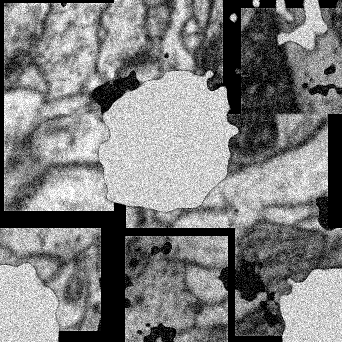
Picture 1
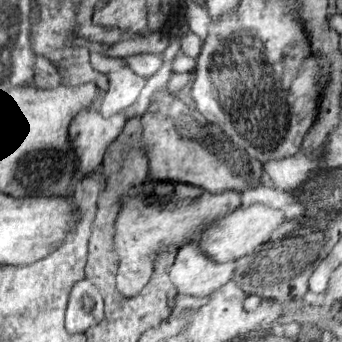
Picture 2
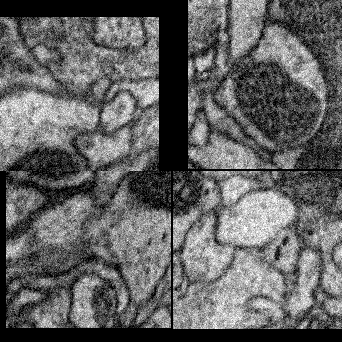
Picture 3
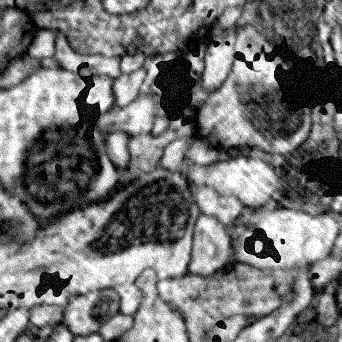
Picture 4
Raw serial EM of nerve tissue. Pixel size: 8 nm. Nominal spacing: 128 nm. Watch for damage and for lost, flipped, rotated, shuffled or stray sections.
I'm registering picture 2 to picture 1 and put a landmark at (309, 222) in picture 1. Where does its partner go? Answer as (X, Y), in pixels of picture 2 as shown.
(324, 212)

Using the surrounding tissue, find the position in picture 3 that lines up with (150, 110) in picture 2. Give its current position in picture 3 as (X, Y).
(145, 134)

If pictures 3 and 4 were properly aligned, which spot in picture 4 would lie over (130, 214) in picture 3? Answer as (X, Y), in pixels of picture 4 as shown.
(127, 236)

